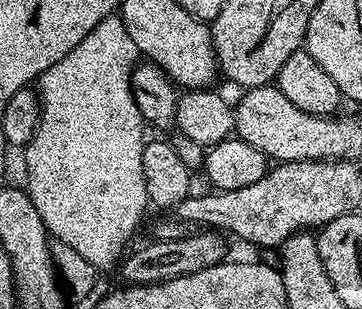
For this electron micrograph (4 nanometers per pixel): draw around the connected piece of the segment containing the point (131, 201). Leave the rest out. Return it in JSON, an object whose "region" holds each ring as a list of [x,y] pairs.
{"region":[[[108,16],[101,20],[97,28],[93,28],[89,36],[77,44],[77,48],[61,56],[61,60],[57,60],[57,64],[53,64],[37,80],[41,116],[33,140],[22,151],[27,161],[25,189],[48,235],[69,244],[99,272],[120,261],[121,255],[128,249],[127,241],[134,236],[143,213],[149,210],[145,172],[141,172],[145,121],[131,88],[131,74],[140,58],[137,44],[133,44],[122,18]]]}

